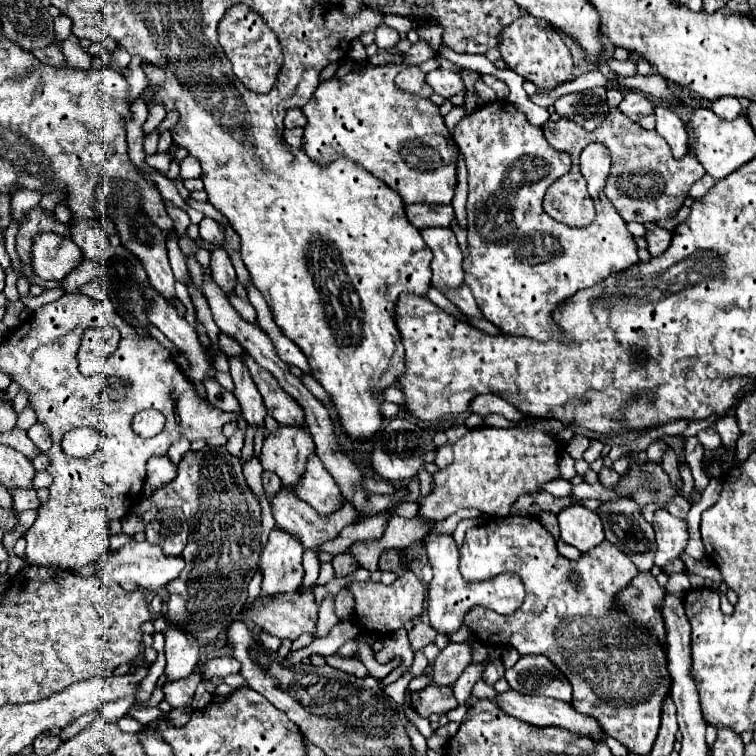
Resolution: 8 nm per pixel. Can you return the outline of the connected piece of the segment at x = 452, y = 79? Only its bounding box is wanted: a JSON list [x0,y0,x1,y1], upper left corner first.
[426,68,464,98]

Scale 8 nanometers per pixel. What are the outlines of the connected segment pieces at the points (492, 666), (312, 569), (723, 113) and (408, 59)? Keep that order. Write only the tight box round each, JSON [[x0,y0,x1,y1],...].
[[484,658,504,684],[304,558,318,592],[712,98,742,120],[402,40,434,66]]

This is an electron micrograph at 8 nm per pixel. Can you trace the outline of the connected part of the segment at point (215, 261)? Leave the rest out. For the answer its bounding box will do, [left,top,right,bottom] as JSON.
[210,248,236,292]

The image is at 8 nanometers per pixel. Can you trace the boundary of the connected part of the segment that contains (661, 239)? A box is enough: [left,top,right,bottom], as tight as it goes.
[644,228,672,256]

